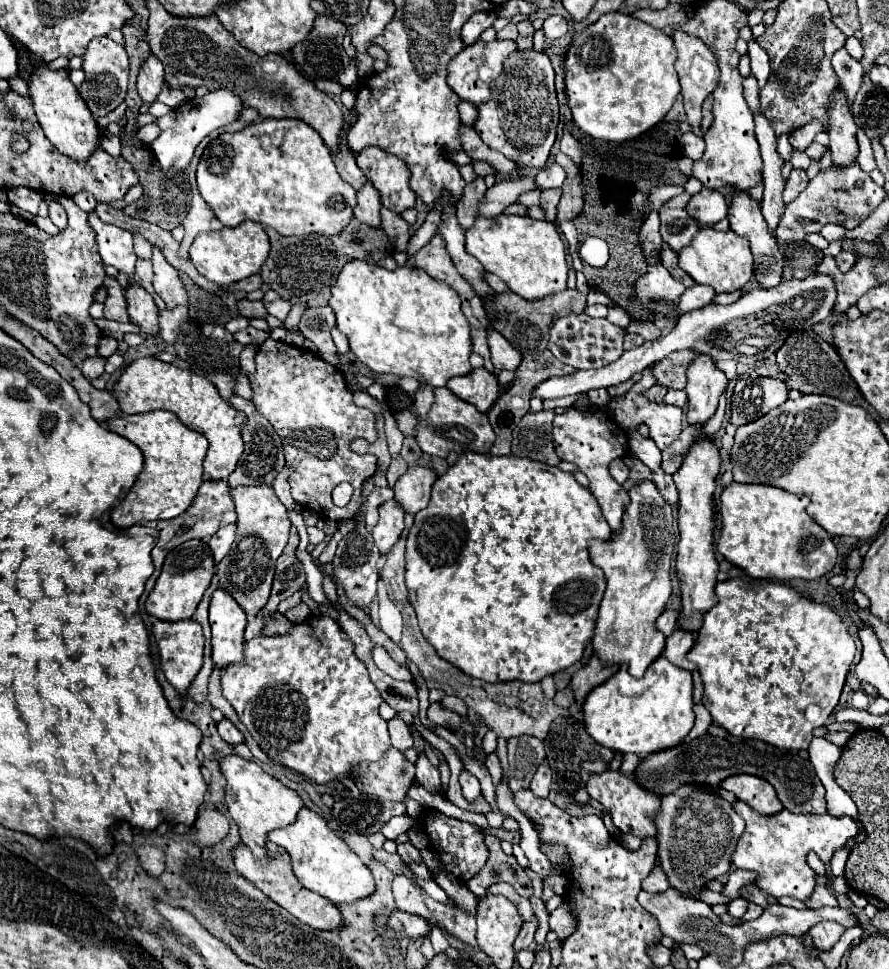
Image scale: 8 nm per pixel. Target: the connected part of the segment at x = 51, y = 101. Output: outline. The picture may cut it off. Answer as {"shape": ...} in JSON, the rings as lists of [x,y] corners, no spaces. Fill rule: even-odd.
{"shape":[[[47,64],[35,66],[33,74],[29,76],[29,98],[33,104],[33,110],[37,114],[37,120],[45,132],[45,136],[51,140],[51,144],[65,156],[73,160],[85,160],[93,154],[93,150],[99,146],[99,126],[95,118],[91,116],[87,104],[79,96],[79,90],[71,84],[67,70],[51,70]]]}

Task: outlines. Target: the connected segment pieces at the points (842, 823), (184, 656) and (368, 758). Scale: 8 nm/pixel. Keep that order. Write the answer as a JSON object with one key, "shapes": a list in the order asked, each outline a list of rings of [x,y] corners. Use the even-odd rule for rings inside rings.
{"shapes":[[[[741,800],[733,806],[747,822],[747,830],[739,838],[739,844],[733,852],[733,864],[735,868],[757,872],[759,880],[755,884],[775,898],[791,896],[797,900],[807,900],[815,888],[815,872],[807,866],[805,856],[815,852],[823,862],[829,862],[833,852],[855,836],[855,832],[859,832],[857,824],[847,816],[833,818],[829,814],[793,814],[787,810],[781,810],[775,816],[763,816]],[[783,858],[793,858],[793,870]]],[[[157,620],[153,624],[153,638],[159,648],[159,658],[161,658],[161,670],[171,682],[171,686],[179,692],[185,692],[193,678],[197,676],[201,664],[203,664],[203,630],[195,620],[179,620],[179,622],[161,622]]],[[[311,614],[309,618],[293,624],[293,628],[287,634],[281,634],[281,636],[257,636],[255,640],[249,640],[249,642],[243,644],[243,652],[245,652],[243,662],[241,664],[227,666],[225,672],[223,672],[223,676],[221,676],[223,696],[235,708],[239,720],[251,732],[251,736],[255,738],[255,742],[261,746],[261,750],[269,758],[273,758],[275,762],[279,762],[279,764],[295,770],[295,772],[305,774],[307,778],[311,778],[317,784],[325,784],[325,782],[331,782],[331,780],[335,780],[337,776],[341,776],[345,772],[349,772],[359,762],[375,762],[375,760],[379,760],[381,754],[391,746],[389,732],[387,732],[387,722],[379,716],[379,704],[383,702],[381,700],[381,694],[377,692],[375,684],[369,680],[369,674],[367,674],[365,664],[355,656],[353,642],[347,638],[347,634],[341,630],[341,626],[331,616],[313,616]]]]}

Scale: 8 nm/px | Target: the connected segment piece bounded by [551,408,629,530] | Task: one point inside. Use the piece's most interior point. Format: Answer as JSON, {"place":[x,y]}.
{"place":[589,439]}

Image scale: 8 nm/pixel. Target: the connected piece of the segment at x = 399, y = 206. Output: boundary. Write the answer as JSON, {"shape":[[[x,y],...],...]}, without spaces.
{"shape":[[[369,146],[357,154],[357,166],[381,196],[381,204],[397,214],[415,206],[415,192],[409,188],[409,168],[397,156]]]}

